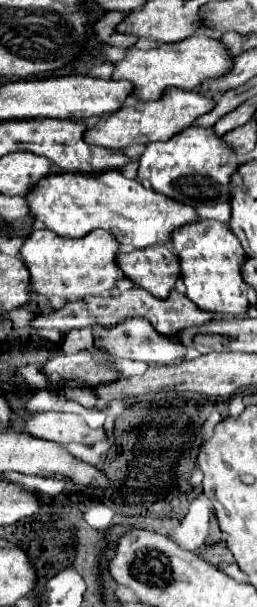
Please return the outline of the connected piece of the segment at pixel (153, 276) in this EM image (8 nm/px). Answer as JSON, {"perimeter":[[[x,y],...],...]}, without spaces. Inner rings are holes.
{"perimeter":[[[153,245],[153,249],[137,249],[133,253],[121,253],[121,267],[125,269],[127,277],[135,281],[137,287],[143,287],[145,291],[153,293],[155,297],[169,297],[169,293],[175,289],[177,279],[181,277],[181,265],[179,255],[169,249],[167,245]]]}

